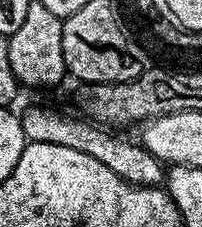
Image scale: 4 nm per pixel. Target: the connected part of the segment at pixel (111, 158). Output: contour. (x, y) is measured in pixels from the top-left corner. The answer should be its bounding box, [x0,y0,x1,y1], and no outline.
[19,105,166,187]

